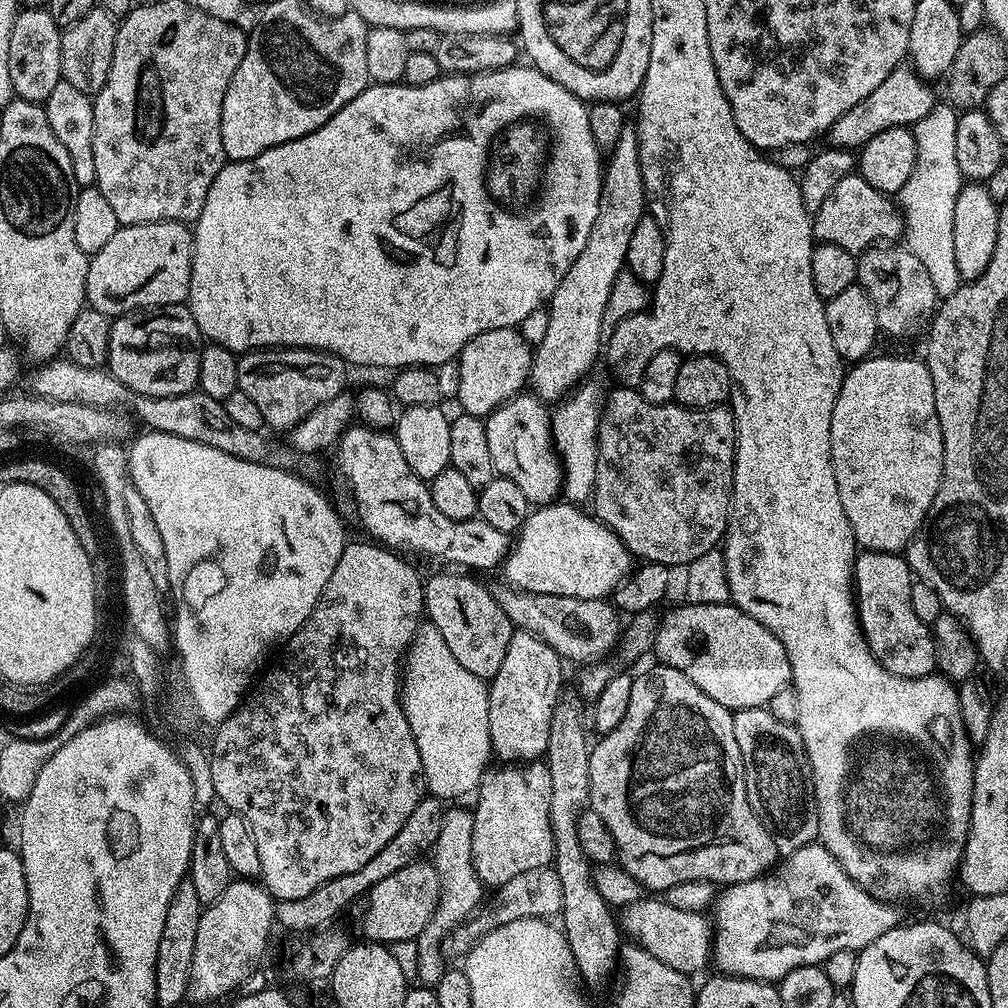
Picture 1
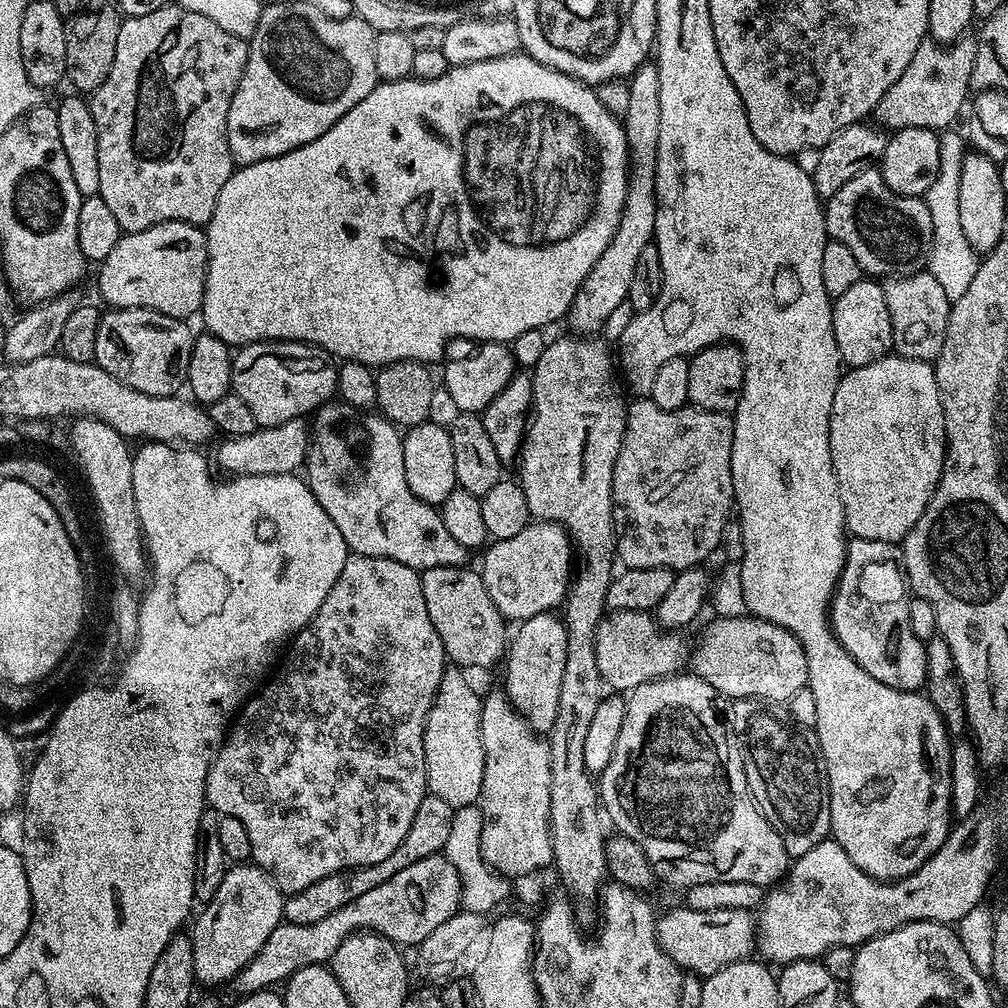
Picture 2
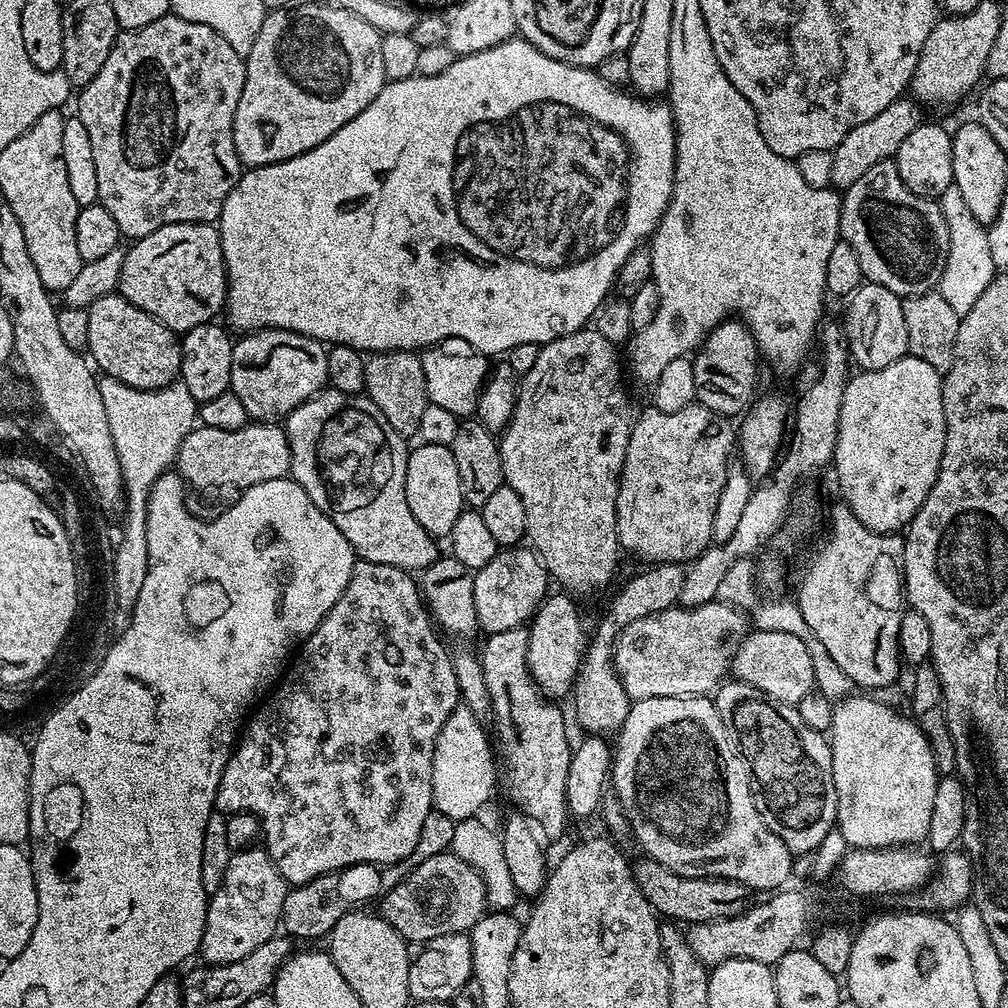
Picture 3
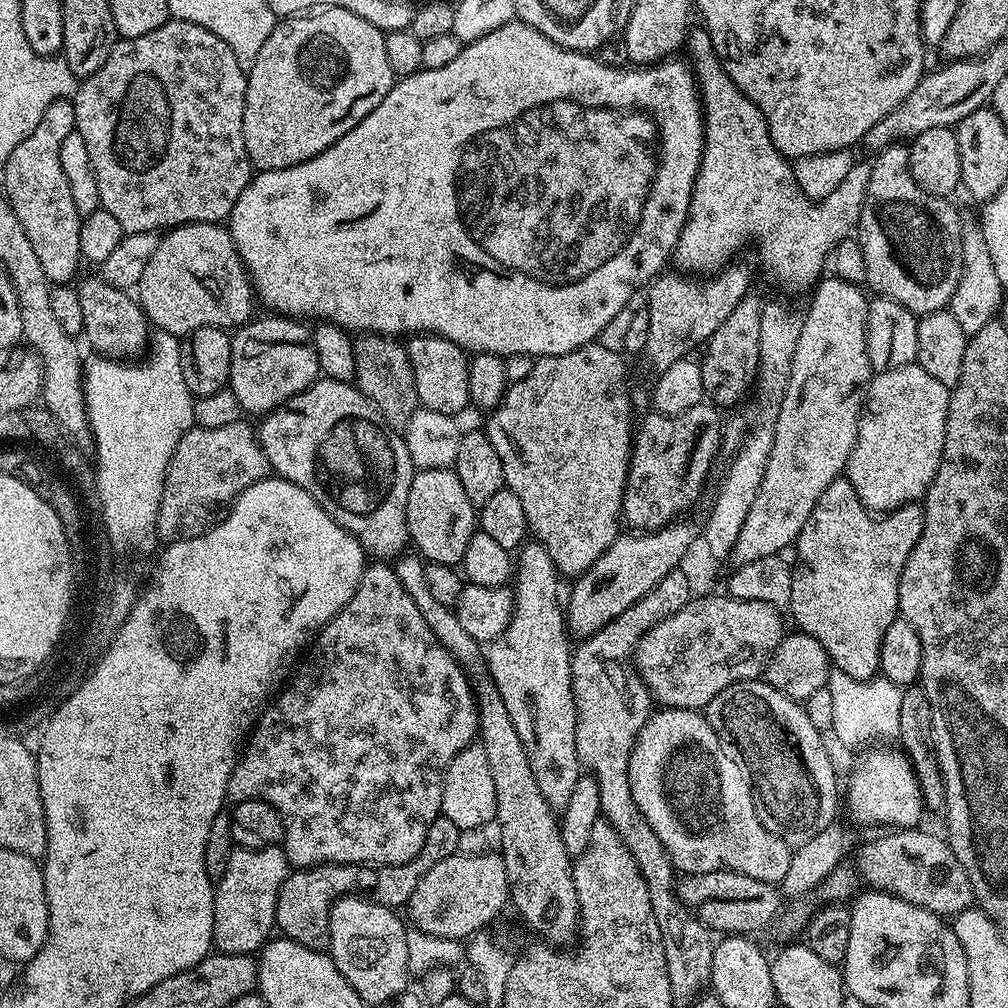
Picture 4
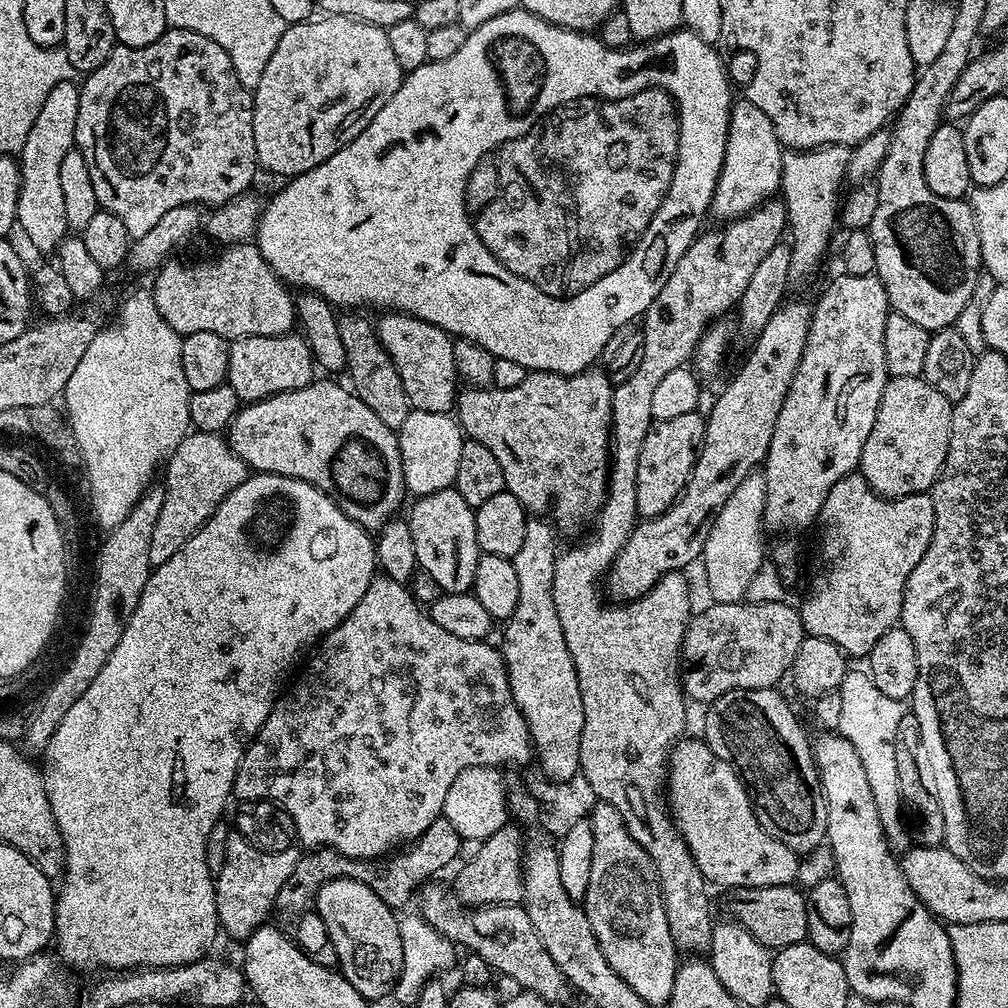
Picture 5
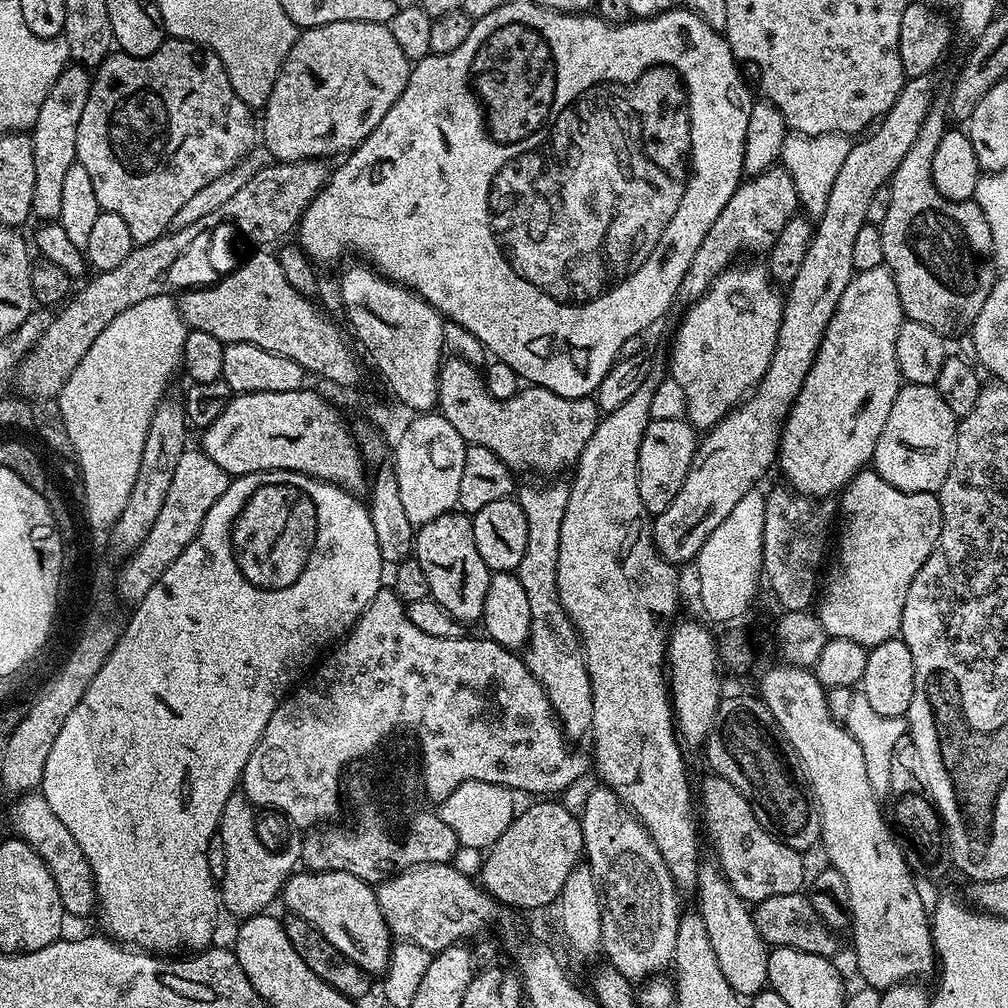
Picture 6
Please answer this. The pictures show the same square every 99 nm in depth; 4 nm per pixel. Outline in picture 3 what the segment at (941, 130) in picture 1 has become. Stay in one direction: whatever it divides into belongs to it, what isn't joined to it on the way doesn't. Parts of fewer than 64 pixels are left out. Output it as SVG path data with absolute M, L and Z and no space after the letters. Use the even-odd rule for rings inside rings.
M955 185L948 187L939 197L938 203L950 230L951 248L947 252L946 266L936 288L953 307L954 312L964 316L969 312L970 306L978 302L982 290L986 290L986 286L990 286L990 282L998 275L998 269L994 257L990 255L988 228L974 218L963 197L960 196L960 190Z

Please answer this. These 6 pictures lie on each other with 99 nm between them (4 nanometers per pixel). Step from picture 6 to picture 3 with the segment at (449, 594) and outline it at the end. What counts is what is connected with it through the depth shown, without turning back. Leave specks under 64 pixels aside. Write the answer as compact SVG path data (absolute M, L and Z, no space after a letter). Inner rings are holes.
M418 444L417 448L409 451L406 462L406 506L410 506L410 514L418 518L422 530L437 538L448 538L454 529L454 522L466 509L462 478L458 478L458 462L454 462L449 445Z

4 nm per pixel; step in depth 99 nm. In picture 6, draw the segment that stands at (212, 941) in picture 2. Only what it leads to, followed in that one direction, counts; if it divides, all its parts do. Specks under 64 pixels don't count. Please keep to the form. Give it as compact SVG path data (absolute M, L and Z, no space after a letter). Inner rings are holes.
M234 794L222 810L218 833L222 838L226 854L225 876L218 881L218 895L225 913L233 912L239 918L259 916L283 893L289 876L297 871L300 864L302 846L300 840L289 839L279 850L267 848L260 841L260 831L256 828L258 812L243 794Z

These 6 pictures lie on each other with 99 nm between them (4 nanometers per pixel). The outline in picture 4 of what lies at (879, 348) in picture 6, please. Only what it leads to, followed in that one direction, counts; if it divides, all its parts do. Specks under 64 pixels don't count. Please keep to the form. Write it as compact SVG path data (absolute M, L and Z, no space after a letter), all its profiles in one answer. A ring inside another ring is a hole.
M832 274L829 275L829 280L821 279L811 293L813 296L808 304L808 312L806 308L802 316L798 346L794 346L790 386L786 386L782 406L778 410L778 422L774 426L774 446L766 462L766 474L762 474L762 486L758 486L758 494L746 513L746 522L742 522L738 542L734 542L734 550L728 560L733 569L758 562L758 558L779 556L785 551L783 548L791 549L822 492L835 479L840 478L848 467L864 407L864 394L874 375L870 358L866 354L869 297L864 296L863 291L865 289L861 285L840 280Z

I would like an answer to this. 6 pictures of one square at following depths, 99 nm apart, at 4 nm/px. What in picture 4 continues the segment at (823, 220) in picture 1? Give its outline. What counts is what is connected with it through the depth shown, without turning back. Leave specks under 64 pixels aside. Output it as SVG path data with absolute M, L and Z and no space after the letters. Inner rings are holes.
M893 143L875 153L871 161L872 169L870 170L870 183L866 185L866 198L862 202L862 214L860 221L856 224L854 236L860 241L862 254L865 255L866 260L866 284L869 289L873 288L873 293L876 296L885 296L894 302L898 302L902 306L906 306L906 310L910 310L916 317L925 316L931 312L943 312L949 307L951 298L953 298L955 291L958 290L959 282L964 276L963 264L963 219L962 212L959 212L951 203L951 199L928 194L922 187L918 186L914 178L911 176L910 158L908 157L909 149L903 143Z

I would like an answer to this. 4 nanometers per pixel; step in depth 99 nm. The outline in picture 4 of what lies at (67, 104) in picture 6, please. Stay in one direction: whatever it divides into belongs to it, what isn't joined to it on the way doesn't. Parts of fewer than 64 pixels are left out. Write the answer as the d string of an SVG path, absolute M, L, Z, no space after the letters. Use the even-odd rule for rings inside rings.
M72 100L50 102L42 114L38 126L30 130L30 138L26 138L10 154L6 166L2 170L4 176L4 192L8 205L14 210L18 222L22 222L22 230L26 230L30 242L34 246L34 254L38 254L38 262L42 262L42 270L46 270L49 284L67 284L72 275L82 265L80 255L80 222L78 210L74 210L74 198L70 195L70 185L66 182L66 174L62 174L62 161L58 158L58 150L62 150L62 141L76 131L76 115Z

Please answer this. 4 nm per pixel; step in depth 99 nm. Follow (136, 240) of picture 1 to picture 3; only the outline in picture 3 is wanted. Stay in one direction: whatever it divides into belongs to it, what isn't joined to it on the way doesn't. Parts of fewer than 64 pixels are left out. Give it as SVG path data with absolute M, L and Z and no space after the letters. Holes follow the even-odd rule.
M215 223L210 224L171 224L170 226L162 226L162 230L154 230L154 234L146 234L142 239L135 241L126 252L124 269L120 275L119 295L125 296L131 304L138 306L142 310L146 310L146 314L150 314L154 318L158 318L158 322L162 322L170 331L177 334L185 334L193 330L202 323L210 323L217 319L225 311L228 303L228 275L226 274L226 266L224 265L224 255L222 254L222 238L220 237L220 229Z

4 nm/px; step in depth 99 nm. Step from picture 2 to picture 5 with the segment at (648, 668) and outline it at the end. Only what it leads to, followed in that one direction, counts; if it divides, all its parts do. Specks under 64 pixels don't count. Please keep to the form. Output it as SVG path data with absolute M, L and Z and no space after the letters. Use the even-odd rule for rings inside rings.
M787 601L713 602L703 613L693 615L688 623L682 656L687 663L689 661L696 667L690 671L687 669L683 675L682 687L685 697L691 701L693 699L702 704L709 704L732 689L775 687L777 681L789 673L805 635L799 609L795 605L788 605Z

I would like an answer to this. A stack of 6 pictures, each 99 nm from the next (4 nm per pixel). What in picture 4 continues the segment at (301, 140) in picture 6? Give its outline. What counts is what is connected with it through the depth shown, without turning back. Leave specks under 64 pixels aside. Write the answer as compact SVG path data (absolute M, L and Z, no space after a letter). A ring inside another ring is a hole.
M321 8L307 14L281 19L274 26L270 38L266 38L262 50L258 50L258 58L252 63L252 67L247 69L246 75L248 85L246 86L246 110L242 118L242 134L246 138L246 154L250 158L252 167L261 172L298 166L302 161L314 158L322 154L322 150L334 146L338 138L342 138L342 134L350 134L350 130L354 130L354 126L358 126L358 122L362 122L362 118L366 118L366 114L370 114L370 110L374 110L374 106L378 106L378 102L382 102L382 98L390 94L394 83L390 61L386 58L384 33L370 26L366 18L358 18L358 14L350 14L350 10L341 8Z

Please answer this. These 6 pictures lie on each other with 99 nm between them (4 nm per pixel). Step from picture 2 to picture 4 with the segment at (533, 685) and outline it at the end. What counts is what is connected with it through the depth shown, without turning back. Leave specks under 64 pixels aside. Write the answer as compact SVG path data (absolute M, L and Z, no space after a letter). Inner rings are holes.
M677 518L665 528L659 528L656 532L642 532L639 534L621 534L616 541L586 570L581 576L575 577L572 593L566 596L566 627L573 637L595 637L598 630L610 623L618 614L630 610L634 602L638 602L666 574L677 571L682 558L693 551L692 543L699 541L702 536L702 528L699 523L688 520L689 518Z

